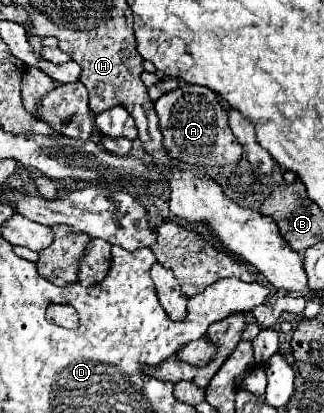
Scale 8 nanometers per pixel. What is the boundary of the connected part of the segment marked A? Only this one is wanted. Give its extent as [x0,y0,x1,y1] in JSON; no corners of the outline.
[155,84,243,166]

